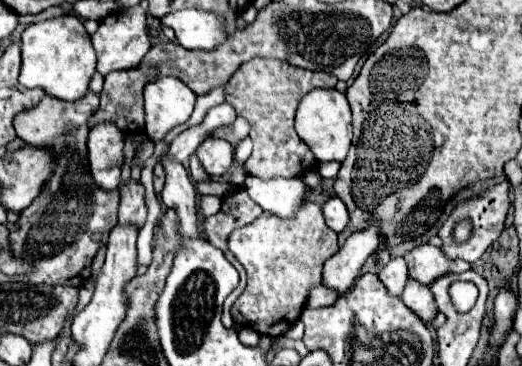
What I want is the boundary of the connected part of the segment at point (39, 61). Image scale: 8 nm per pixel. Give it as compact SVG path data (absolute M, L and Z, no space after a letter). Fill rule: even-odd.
M57 16L35 22L21 34L21 74L19 82L25 88L41 88L47 96L75 102L89 92L89 82L95 74L95 50L79 16Z

